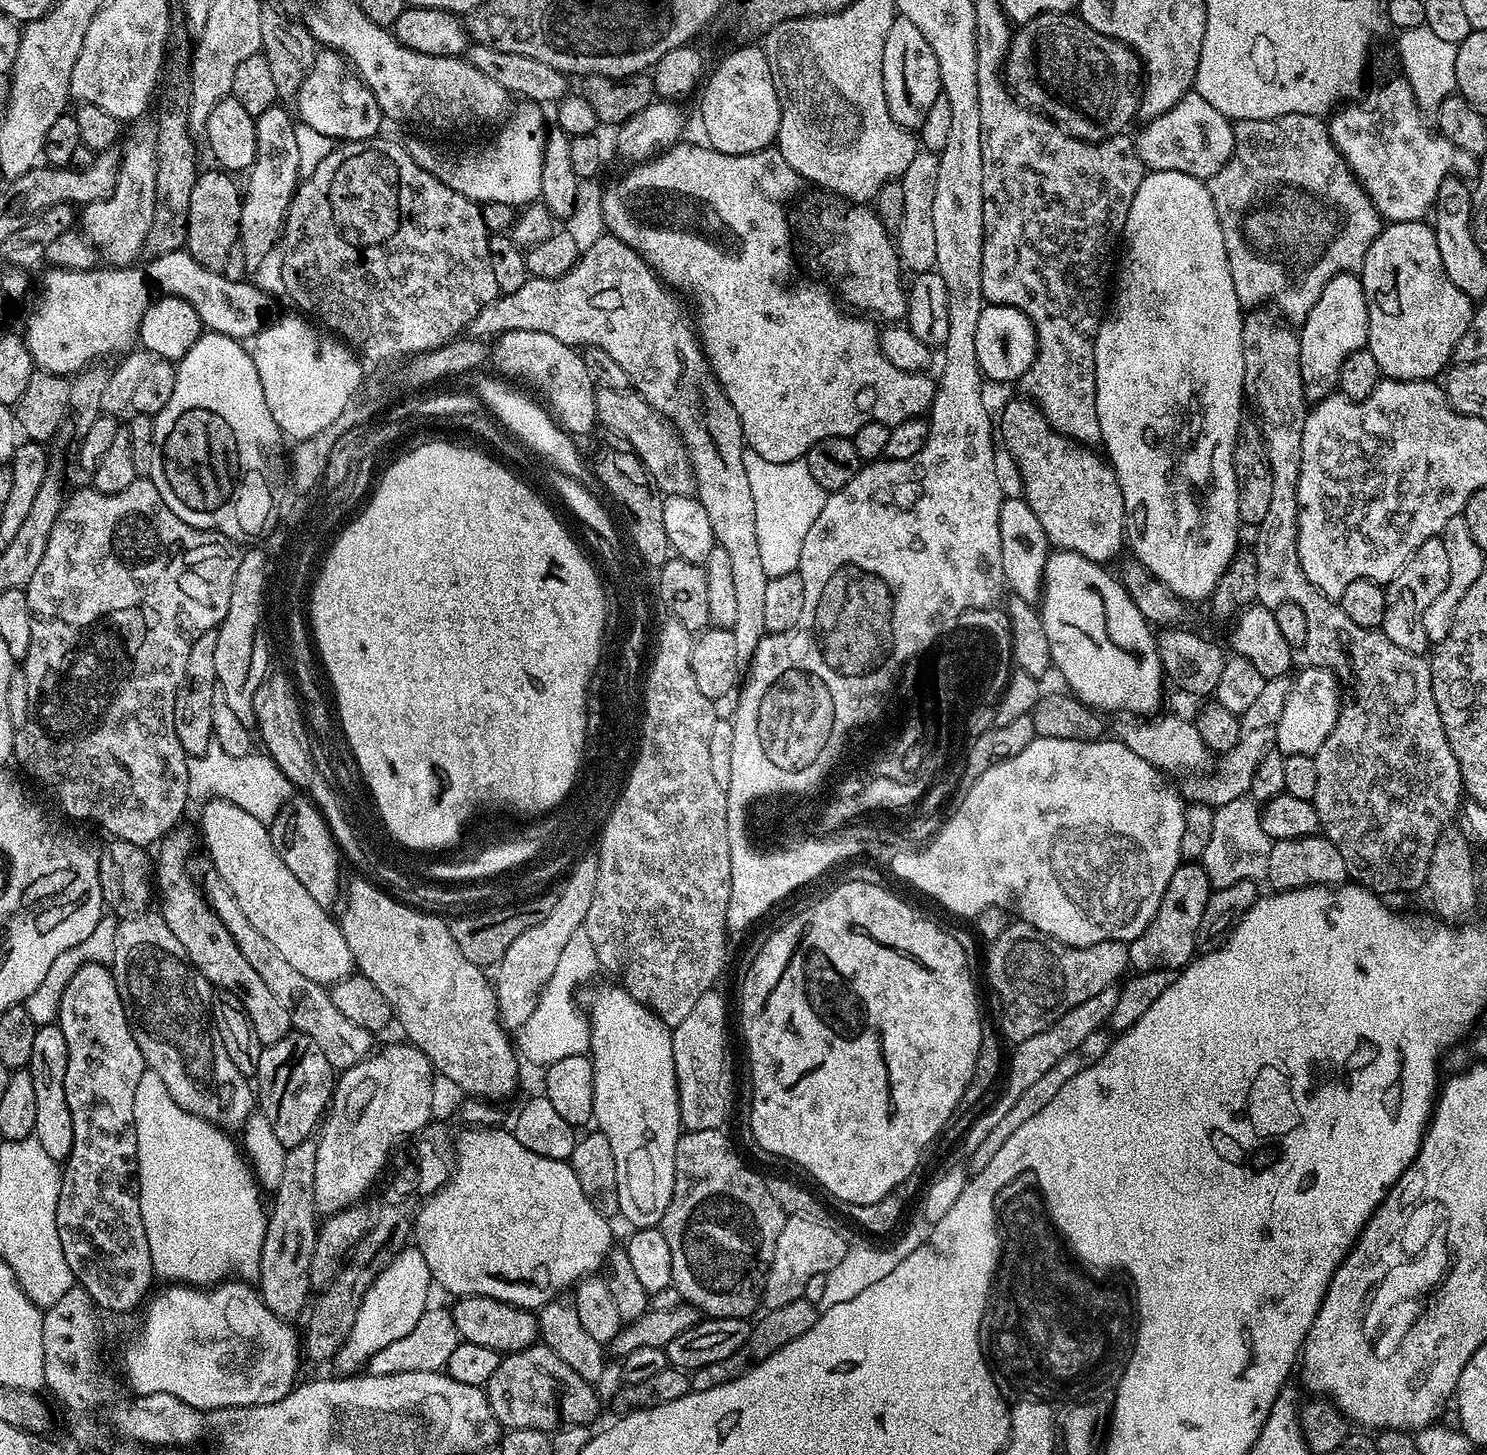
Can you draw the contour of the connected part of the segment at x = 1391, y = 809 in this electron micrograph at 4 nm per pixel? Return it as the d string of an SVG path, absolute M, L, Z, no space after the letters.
M1252 310L1247 313L1242 326L1242 346L1244 347L1244 394L1250 408L1252 404L1253 410L1256 411L1254 416L1260 425L1260 437L1266 446L1266 458L1270 462L1270 474L1274 482L1274 491L1270 498L1270 511L1266 513L1266 518L1262 518L1262 522L1255 529L1256 546L1254 546L1254 553L1256 555L1258 574L1256 599L1265 606L1275 606L1282 602L1294 602L1300 607L1306 614L1308 644L1312 646L1314 644L1324 644L1324 648L1309 654L1307 663L1318 668L1327 668L1343 687L1345 684L1352 691L1352 697L1349 700L1347 697L1340 705L1338 722L1334 722L1334 730L1330 730L1330 738L1326 738L1326 742L1322 742L1322 746L1315 754L1314 767L1318 770L1318 786L1314 790L1314 798L1311 800L1312 805L1316 807L1323 835L1327 836L1328 841L1335 844L1338 851L1340 851L1342 862L1346 862L1348 875L1355 883L1377 894L1385 894L1384 892L1412 892L1415 888L1423 889L1428 882L1430 858L1434 854L1438 838L1443 834L1445 828L1453 823L1452 815L1456 811L1456 815L1461 811L1460 796L1462 800L1462 793L1464 792L1462 774L1458 770L1458 758L1454 758L1454 750L1450 750L1450 742L1446 738L1446 730L1442 726L1442 718L1438 714L1438 706L1434 702L1432 665L1421 653L1402 650L1402 646L1394 646L1394 642L1390 642L1390 638L1386 638L1383 631L1356 625L1347 616L1346 610L1340 608L1337 601L1329 600L1328 597L1323 596L1308 581L1306 574L1302 574L1302 566L1298 558L1298 498L1296 497L1296 487L1298 486L1298 474L1302 466L1302 426L1306 422L1310 408L1304 399L1304 387L1302 386L1302 374L1300 373L1300 337L1287 323L1277 319L1271 311Z

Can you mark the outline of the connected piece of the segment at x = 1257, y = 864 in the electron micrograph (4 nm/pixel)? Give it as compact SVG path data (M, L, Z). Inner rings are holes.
M1248 796L1234 798L1214 811L1214 830L1210 843L1206 845L1206 854L1202 858L1206 878L1210 878L1213 889L1234 886L1234 882L1243 880L1263 881L1270 866L1270 850L1273 840L1262 830L1261 809L1257 801Z

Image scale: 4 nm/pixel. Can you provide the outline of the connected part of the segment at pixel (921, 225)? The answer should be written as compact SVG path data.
M927 150L917 151L914 162L906 166L899 182L902 186L902 210L904 217L900 219L900 227L894 236L897 252L905 269L909 273L930 272L936 267L938 249L934 243L934 222L930 218L934 210L934 189L938 187L939 155Z

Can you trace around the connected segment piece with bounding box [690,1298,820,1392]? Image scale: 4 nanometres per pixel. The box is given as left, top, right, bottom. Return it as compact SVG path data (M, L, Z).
M803 1298L789 1302L786 1306L769 1308L763 1314L765 1316L760 1321L752 1324L752 1333L750 1338L746 1338L742 1350L730 1354L730 1358L722 1358L722 1362L710 1362L710 1366L702 1366L691 1373L691 1391L714 1390L714 1386L722 1386L726 1382L738 1378L748 1368L751 1368L754 1362L770 1358L770 1354L782 1350L782 1346L786 1346L786 1342L794 1342L794 1338L802 1338L802 1334L806 1334L806 1330L810 1330L810 1326L814 1326L814 1322L818 1322L820 1317L817 1305Z

